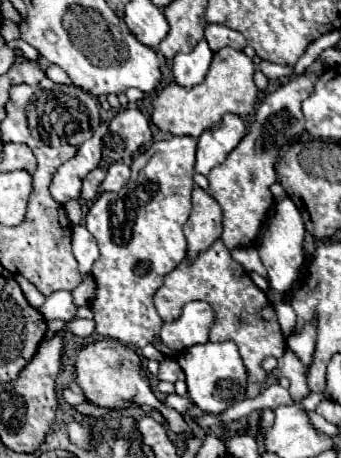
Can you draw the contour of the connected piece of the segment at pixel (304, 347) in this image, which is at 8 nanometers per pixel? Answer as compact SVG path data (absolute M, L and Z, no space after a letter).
M309 321L301 327L299 333L287 337L287 347L299 355L299 361L303 363L305 371L309 371L311 361L313 361L313 351L315 351L315 337L317 337L317 321Z

